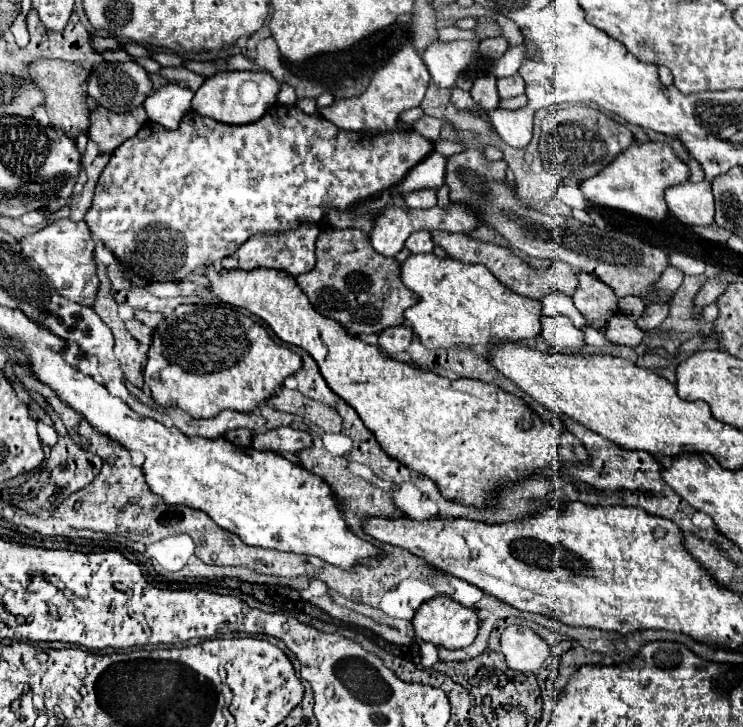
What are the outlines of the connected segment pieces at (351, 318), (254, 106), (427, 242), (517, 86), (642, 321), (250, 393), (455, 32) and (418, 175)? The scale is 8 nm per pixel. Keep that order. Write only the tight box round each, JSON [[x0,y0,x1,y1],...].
[[296,228,418,334],[192,70,280,124],[404,232,434,254],[498,74,524,98],[636,304,670,330],[142,304,302,418],[438,26,464,42],[398,152,446,196]]

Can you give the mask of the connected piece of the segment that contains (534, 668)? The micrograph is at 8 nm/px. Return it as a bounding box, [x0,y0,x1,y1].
[500,626,550,674]

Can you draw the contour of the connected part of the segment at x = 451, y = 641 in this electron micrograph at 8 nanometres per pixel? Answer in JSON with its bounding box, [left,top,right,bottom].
[412,596,478,650]

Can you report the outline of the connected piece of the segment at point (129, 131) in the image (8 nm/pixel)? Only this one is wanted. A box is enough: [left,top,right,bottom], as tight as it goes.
[90,108,148,152]

